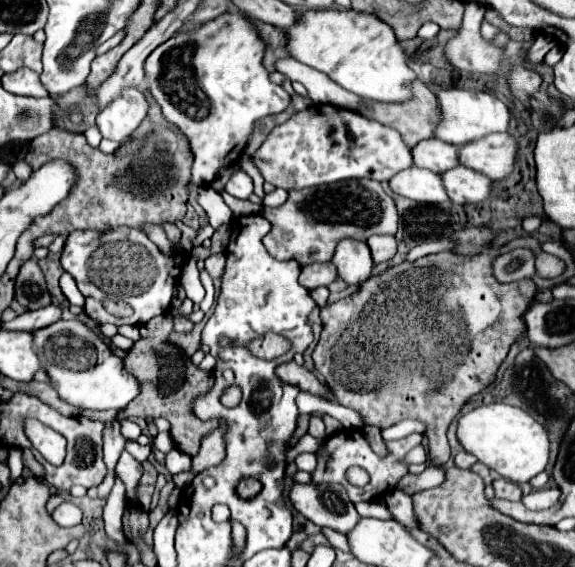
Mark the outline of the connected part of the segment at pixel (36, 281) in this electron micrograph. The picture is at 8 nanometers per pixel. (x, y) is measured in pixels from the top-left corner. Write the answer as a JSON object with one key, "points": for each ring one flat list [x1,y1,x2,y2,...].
{"points":[[28,259,16,277,16,301,26,309,34,311,40,307,46,307,52,303,52,297,48,293,48,283,34,259]]}

